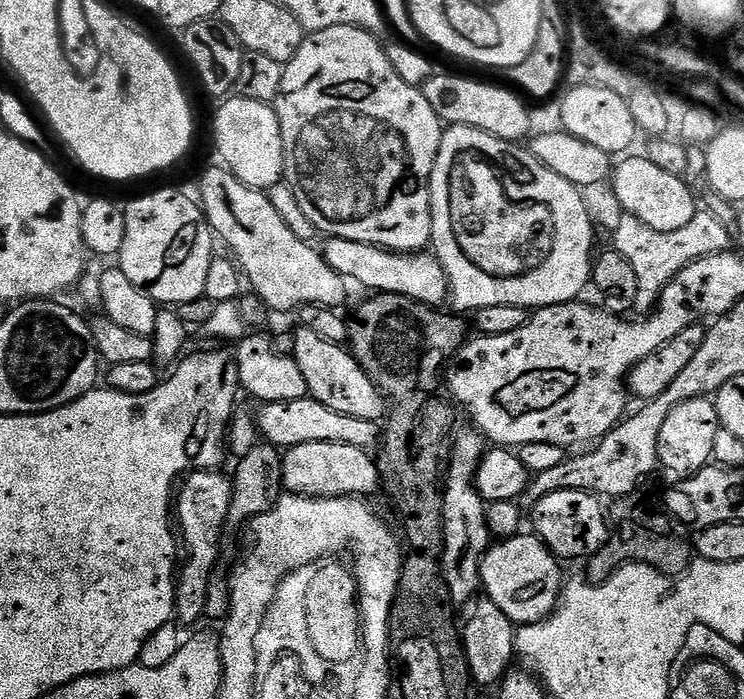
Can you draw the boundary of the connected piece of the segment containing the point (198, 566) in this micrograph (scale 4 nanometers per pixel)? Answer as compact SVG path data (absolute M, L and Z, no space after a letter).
M194 470L181 483L176 498L176 520L189 556L178 572L175 619L183 626L194 625L206 610L212 572L220 556L220 540L233 498L232 480L218 470Z

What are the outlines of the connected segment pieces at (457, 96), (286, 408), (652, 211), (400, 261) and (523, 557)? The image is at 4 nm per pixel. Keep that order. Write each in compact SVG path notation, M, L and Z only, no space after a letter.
M433 74L425 81L422 91L426 102L434 106L434 114L438 114L438 118L445 125L470 126L503 140L520 142L523 141L524 135L527 137L533 131L532 116L528 113L527 106L519 100L521 97L511 87L508 88L499 88L496 84L483 84L480 80L467 80L464 76Z
M311 398L295 400L294 402L274 402L264 404L257 415L257 427L261 437L275 447L287 450L295 445L305 445L306 442L334 442L335 444L358 446L373 449L381 439L382 432L377 421L350 418L340 415L330 406L322 406L322 402Z
M640 154L640 156L631 156L632 155L629 155L627 158L624 158L629 158L629 160L624 160L621 162L621 164L619 161L619 163L615 165L614 171L610 177L612 192L614 195L616 195L617 202L620 203L622 207L624 207L623 211L627 213L627 215L637 216L639 220L641 220L642 222L646 222L646 226L654 226L654 230L662 230L663 232L669 232L670 230L682 230L682 226L686 226L686 224L696 216L696 213L698 211L696 200L694 197L692 197L692 194L694 194L693 189L689 187L687 181L685 181L683 178L675 176L674 174L670 174L669 172L664 172L662 170L662 166L654 166L654 162L650 162L647 155Z
M337 236L325 239L322 245L324 260L340 276L353 285L361 284L364 288L372 288L373 293L402 294L411 300L428 304L431 308L440 308L450 300L448 275L435 255L423 252L389 252L387 248L379 248L373 244L354 242Z
M511 536L509 540L493 543L485 553L480 566L482 588L487 599L492 600L513 624L537 624L551 616L560 600L560 565L561 561L539 536Z

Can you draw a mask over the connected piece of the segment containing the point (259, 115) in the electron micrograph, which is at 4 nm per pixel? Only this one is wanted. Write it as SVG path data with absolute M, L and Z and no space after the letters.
M239 94L225 99L216 112L212 128L216 131L216 148L228 171L248 187L270 190L284 180L284 147L275 107L254 102Z

